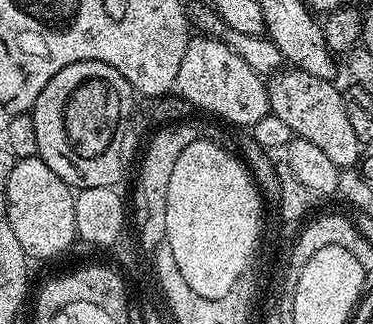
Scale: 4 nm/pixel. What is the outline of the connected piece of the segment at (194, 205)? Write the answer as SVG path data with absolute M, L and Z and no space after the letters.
M199 140L180 152L180 160L176 160L172 180L168 183L165 241L172 248L172 256L176 256L180 276L184 276L192 290L199 290L201 294L226 294L226 286L236 284L242 263L250 254L250 234L255 234L260 228L258 209L260 212L264 205L258 187L250 171L235 155L234 158L224 147Z

